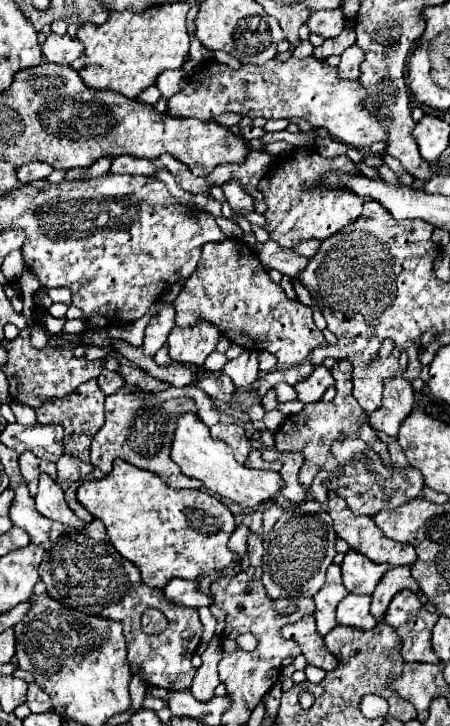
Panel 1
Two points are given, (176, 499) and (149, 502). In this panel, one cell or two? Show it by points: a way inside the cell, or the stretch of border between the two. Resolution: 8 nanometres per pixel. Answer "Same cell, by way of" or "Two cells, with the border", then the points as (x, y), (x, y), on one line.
Same cell, by way of (163, 502)

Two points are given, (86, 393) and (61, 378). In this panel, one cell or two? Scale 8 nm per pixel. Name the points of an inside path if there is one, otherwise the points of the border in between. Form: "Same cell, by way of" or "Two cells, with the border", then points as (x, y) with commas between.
Two cells, with the border (35, 409), (45, 404), (46, 400), (63, 398), (70, 394), (70, 392), (74, 392), (80, 384), (86, 383), (91, 379), (97, 379)

